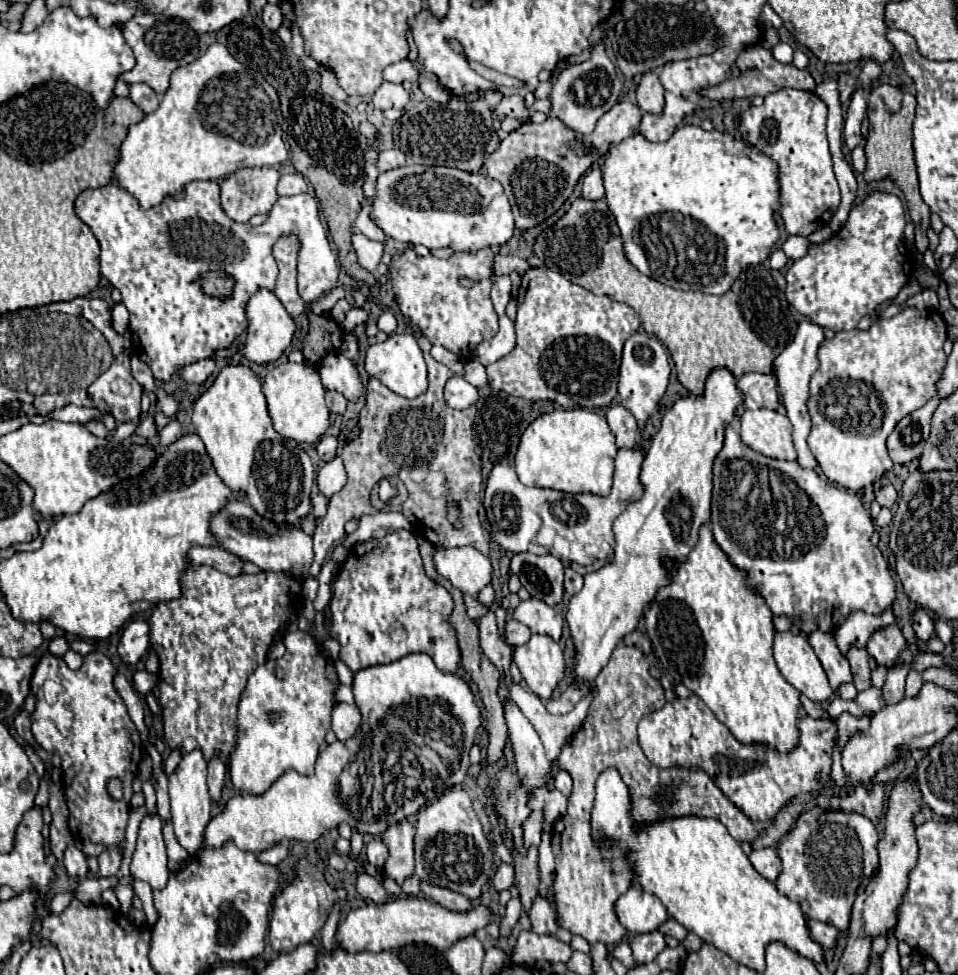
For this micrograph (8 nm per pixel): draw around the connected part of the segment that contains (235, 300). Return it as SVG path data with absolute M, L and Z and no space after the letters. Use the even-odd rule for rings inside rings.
M203 180L203 182L191 182L187 186L187 196L183 200L165 200L163 204L153 206L149 210L143 210L139 202L121 186L109 184L105 188L81 192L75 202L75 212L99 240L101 274L121 292L123 304L129 310L129 332L131 332L133 352L143 362L149 364L157 380L167 382L171 380L173 374L177 374L179 366L189 366L199 358L213 358L217 350L229 348L233 340L247 328L247 318L245 318L247 300L259 288L269 288L269 290L275 288L279 270L275 258L271 256L271 246L281 236L287 236L287 232L299 236L301 242L297 262L297 285L301 298L305 302L311 300L315 302L323 294L335 288L339 276L337 258L333 256L325 230L321 226L319 206L317 210L315 206L317 206L315 198L309 194L285 196L273 204L267 222L259 226L252 226L249 223L240 224L233 222L224 212L220 202L219 184L213 180ZM239 241L243 242L244 249L239 249ZM207 270L223 270L233 276L235 290L229 300L223 302L217 298L209 298L199 290L195 280L199 278L199 274Z

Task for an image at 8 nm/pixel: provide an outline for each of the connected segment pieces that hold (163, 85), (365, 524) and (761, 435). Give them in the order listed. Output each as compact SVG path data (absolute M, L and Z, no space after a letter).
M135 14L129 22L123 24L123 36L133 48L137 64L131 72L125 72L121 78L127 84L145 82L157 94L167 92L169 76L175 68L191 64L199 54L199 38L183 18L171 18L171 16L159 16L159 14Z
M377 512L377 514L363 514L357 522L357 530L347 534L347 538L341 542L343 548L353 548L359 542L367 542L369 538L381 538L383 534L391 530L409 528L409 520L401 512Z
M761 408L745 410L739 422L739 436L751 450L777 460L797 460L791 438L791 422L787 416Z

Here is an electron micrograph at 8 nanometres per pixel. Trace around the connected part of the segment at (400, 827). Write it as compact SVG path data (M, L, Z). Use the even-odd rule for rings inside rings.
M401 820L395 826L389 826L379 838L385 842L389 856L385 860L385 876L393 878L397 884L403 884L413 876L413 834L415 826L409 820Z

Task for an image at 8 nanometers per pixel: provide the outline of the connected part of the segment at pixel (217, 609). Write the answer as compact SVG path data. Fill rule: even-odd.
M187 566L181 574L181 598L177 600L169 600L169 602L161 602L153 608L153 614L149 618L149 628L151 628L151 646L159 656L161 662L161 670L159 670L159 702L163 706L163 730L165 730L165 742L171 750L181 750L183 754L199 748L203 752L203 758L207 762L211 762L211 758L215 758L215 754L219 754L219 758L223 758L223 764L229 766L231 762L231 750L235 750L235 742L239 740L239 726L235 726L235 718L237 718L237 706L239 706L239 698L247 686L247 678L253 674L253 670L257 666L261 666L263 662L267 662L267 654L271 650L271 646L285 636L287 626L293 622L293 618L297 618L299 606L303 602L303 580L297 576L291 576L287 572L259 572L259 574L239 574L239 576L227 576L211 566Z

